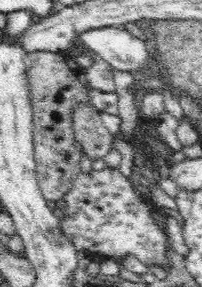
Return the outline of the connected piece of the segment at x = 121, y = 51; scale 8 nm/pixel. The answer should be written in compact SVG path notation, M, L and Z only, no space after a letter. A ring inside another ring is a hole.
M124 28L88 30L79 35L84 46L92 49L113 69L122 72L146 72L146 65L152 57L142 39L134 37Z

